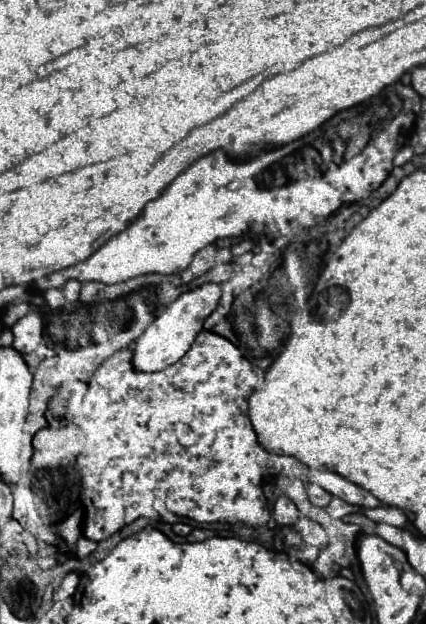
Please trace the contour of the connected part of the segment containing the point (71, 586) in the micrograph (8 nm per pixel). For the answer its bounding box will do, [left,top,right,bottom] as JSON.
[58,573,80,597]

